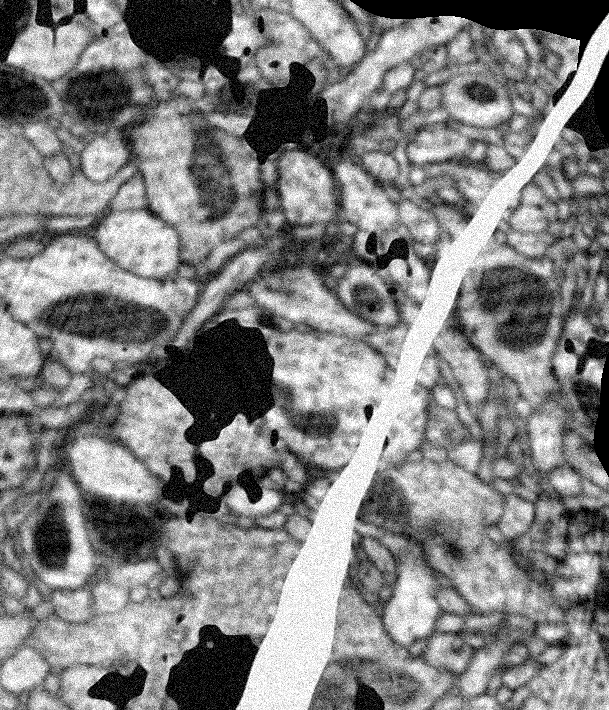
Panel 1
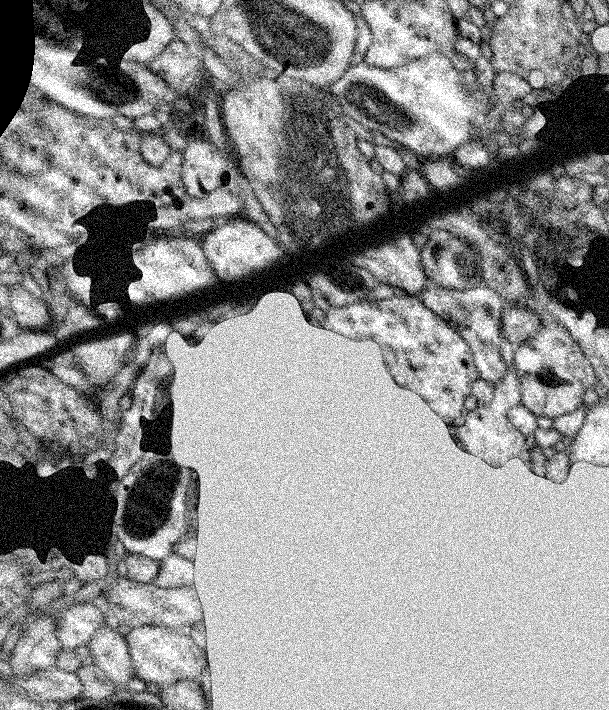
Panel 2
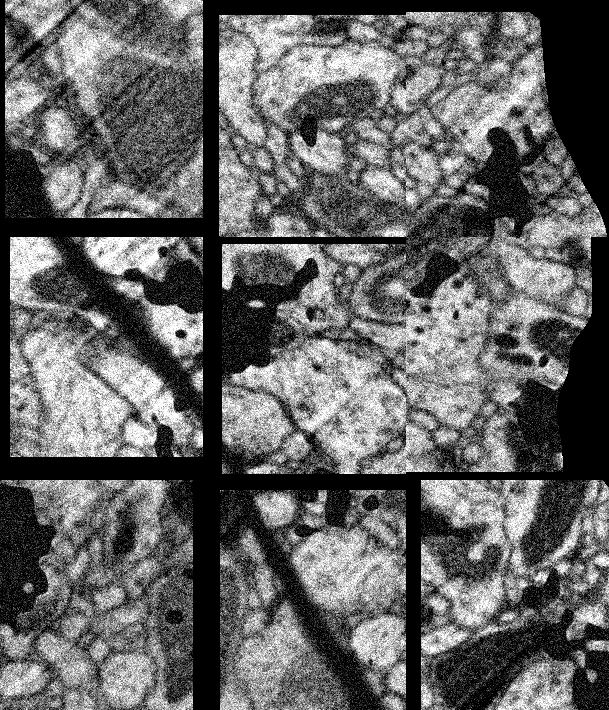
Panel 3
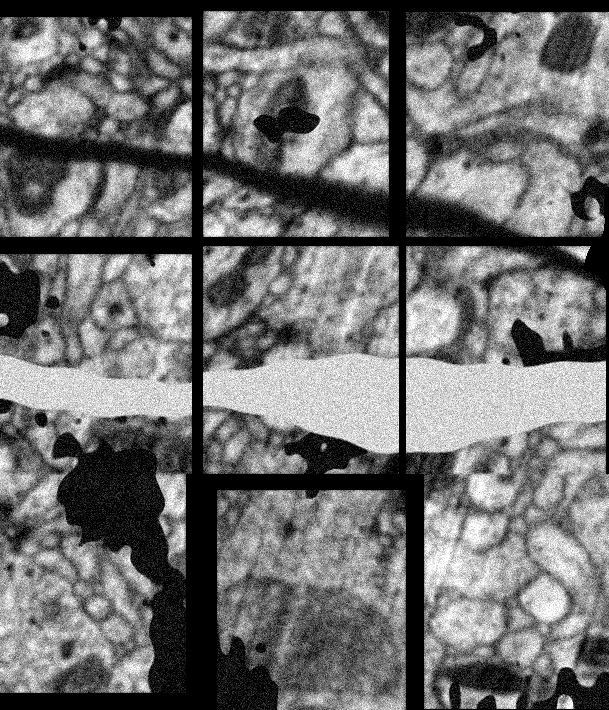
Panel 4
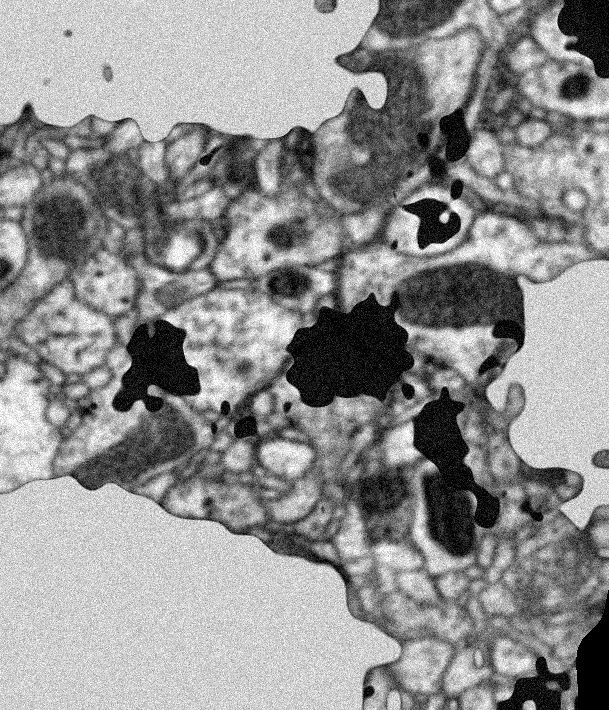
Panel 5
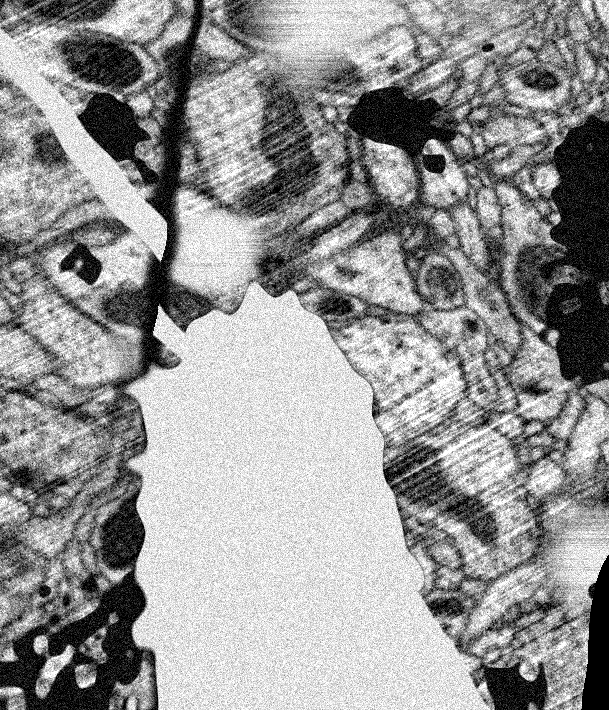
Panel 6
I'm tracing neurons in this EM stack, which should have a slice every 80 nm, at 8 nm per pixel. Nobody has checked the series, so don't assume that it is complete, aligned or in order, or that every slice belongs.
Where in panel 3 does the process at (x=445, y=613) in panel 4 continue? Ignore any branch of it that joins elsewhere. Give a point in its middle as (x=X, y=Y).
(x=124, y=679)

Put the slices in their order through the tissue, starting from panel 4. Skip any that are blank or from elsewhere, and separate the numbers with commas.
4, 1, 6, 2, 5, 3

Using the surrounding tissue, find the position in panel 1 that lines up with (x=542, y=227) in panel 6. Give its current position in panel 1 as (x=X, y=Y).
(x=500, y=249)

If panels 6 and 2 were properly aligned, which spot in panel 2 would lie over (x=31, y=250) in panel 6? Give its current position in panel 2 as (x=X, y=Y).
(x=66, y=258)

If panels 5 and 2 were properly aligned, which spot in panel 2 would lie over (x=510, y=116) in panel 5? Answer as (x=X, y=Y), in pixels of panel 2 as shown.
(x=175, y=128)

